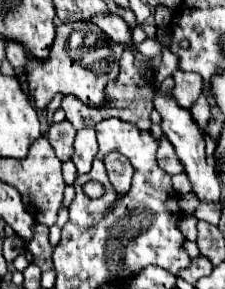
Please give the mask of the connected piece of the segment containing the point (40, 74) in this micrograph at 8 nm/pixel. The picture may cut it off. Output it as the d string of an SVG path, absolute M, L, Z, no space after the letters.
M72 21L56 27L56 39L48 59L36 59L26 53L26 81L36 107L44 109L56 93L76 95L88 105L104 103L104 87L116 79L118 61L122 57L120 45L112 45L108 37L90 21Z

